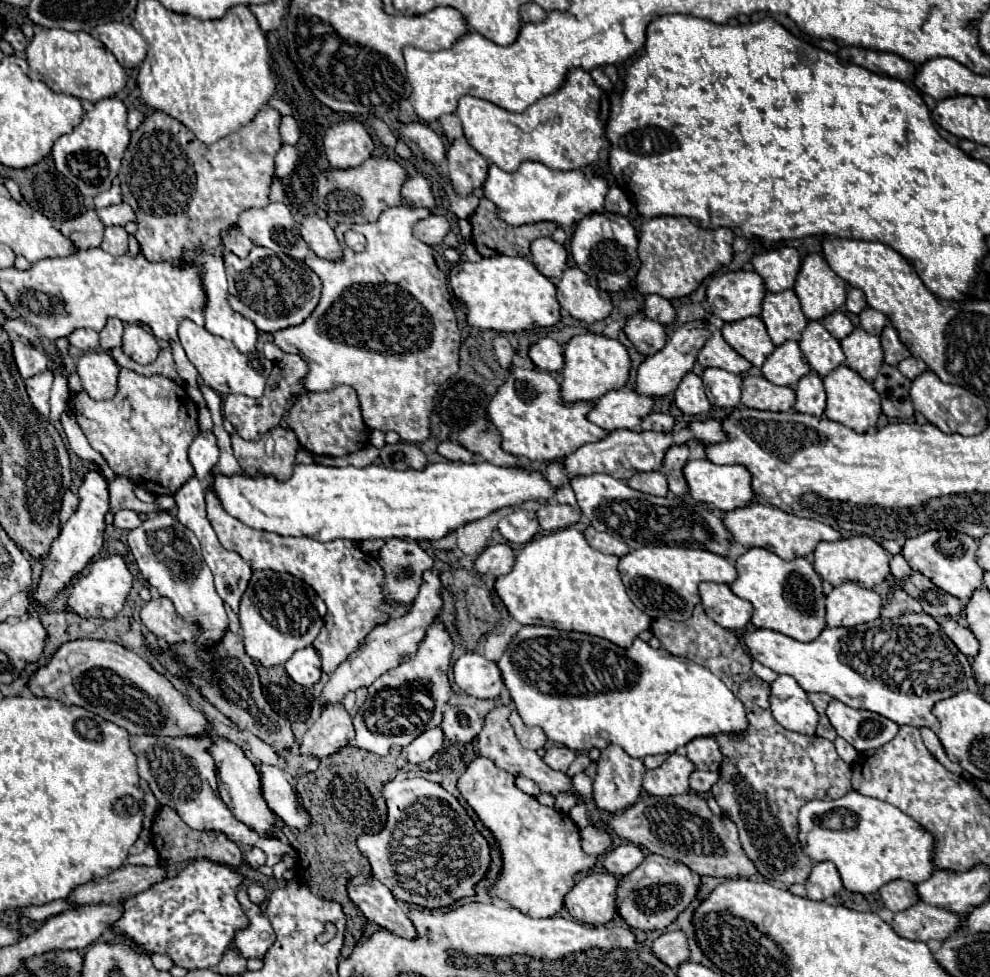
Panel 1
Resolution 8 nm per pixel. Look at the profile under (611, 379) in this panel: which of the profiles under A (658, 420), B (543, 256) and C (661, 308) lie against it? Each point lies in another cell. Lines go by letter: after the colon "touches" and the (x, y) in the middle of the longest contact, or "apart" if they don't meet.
A: apart
B: apart
C: apart

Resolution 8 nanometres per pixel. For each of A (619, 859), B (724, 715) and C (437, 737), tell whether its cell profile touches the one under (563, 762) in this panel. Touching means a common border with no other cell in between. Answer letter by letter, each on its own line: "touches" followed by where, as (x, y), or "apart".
A: apart
B: touches (567, 747)
C: apart

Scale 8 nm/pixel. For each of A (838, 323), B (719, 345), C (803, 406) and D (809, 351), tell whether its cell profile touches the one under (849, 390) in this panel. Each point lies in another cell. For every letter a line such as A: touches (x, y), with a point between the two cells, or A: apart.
A: apart
B: apart
C: touches (825, 396)
D: touches (833, 369)

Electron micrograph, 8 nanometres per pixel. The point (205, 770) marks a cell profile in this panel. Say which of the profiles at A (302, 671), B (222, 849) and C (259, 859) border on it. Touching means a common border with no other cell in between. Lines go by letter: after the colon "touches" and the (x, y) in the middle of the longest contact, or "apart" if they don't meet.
A: apart
B: touches (200, 830)
C: touches (261, 850)

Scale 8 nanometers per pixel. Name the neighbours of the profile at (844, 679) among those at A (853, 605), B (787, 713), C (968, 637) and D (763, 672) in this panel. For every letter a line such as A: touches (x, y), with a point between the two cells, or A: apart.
A: touches (853, 626)
B: touches (795, 680)
C: touches (953, 642)
D: touches (765, 666)

